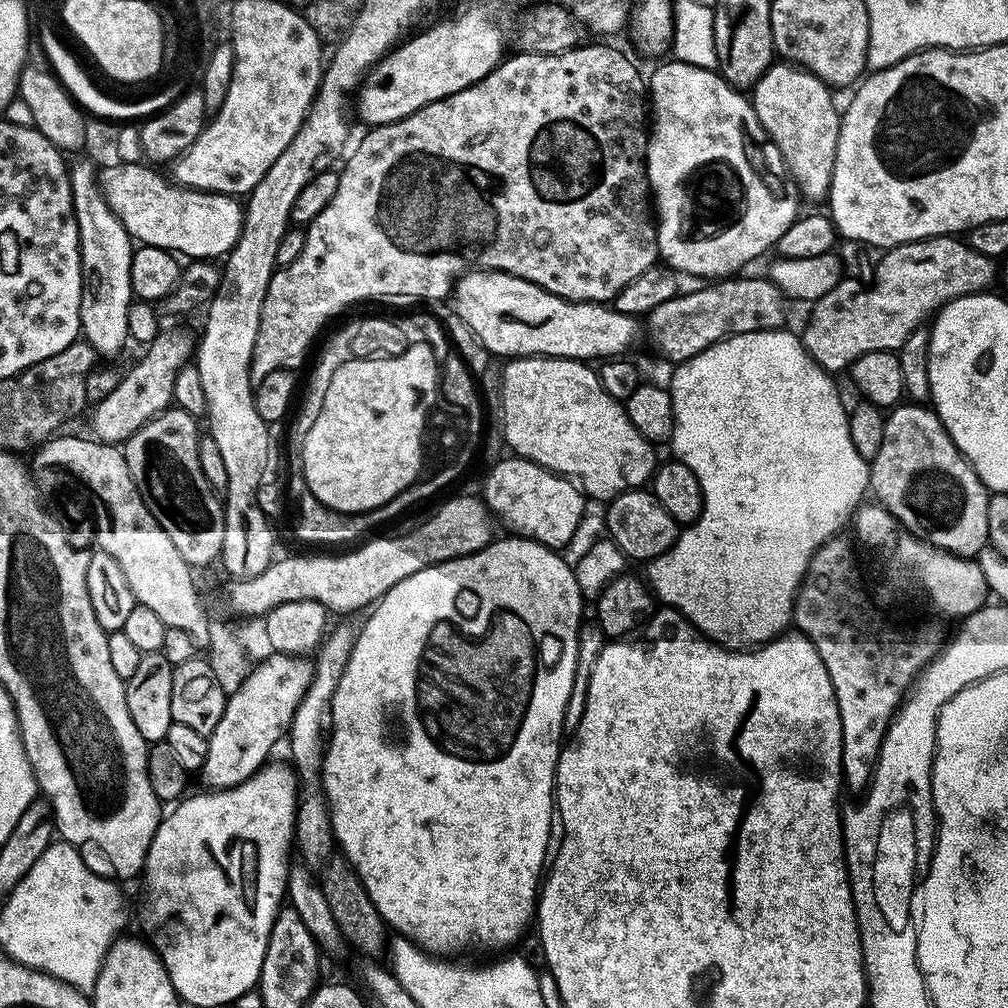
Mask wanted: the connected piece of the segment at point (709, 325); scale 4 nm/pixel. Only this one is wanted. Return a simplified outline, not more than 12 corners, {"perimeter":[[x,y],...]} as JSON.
{"perimeter":[[724,278],[647,313],[673,365],[747,332],[777,331],[771,279]]}

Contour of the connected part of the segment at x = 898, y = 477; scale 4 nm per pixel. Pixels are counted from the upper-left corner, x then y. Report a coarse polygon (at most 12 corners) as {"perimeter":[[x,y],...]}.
{"perimeter":[[935,411],[887,413],[870,492],[959,558],[988,544],[990,493]]}

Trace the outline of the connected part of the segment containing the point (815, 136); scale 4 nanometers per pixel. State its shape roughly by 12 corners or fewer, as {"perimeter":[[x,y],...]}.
{"perimeter":[[773,63],[752,111],[799,195],[823,201],[841,113],[816,76]]}

